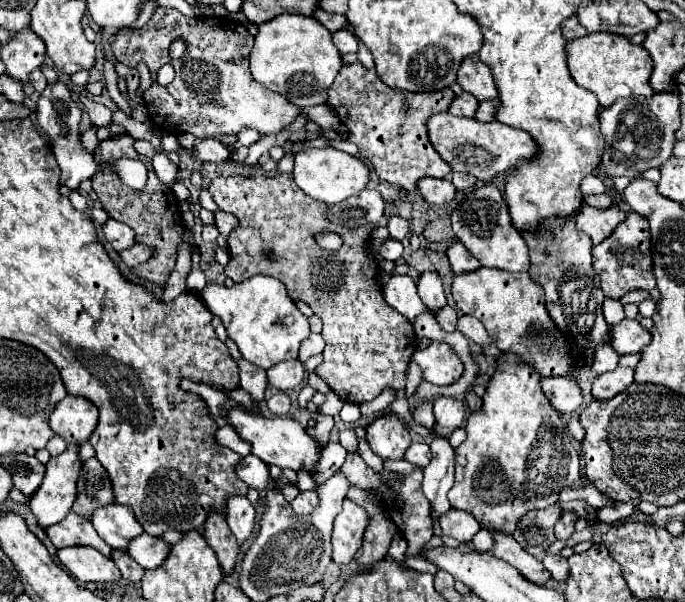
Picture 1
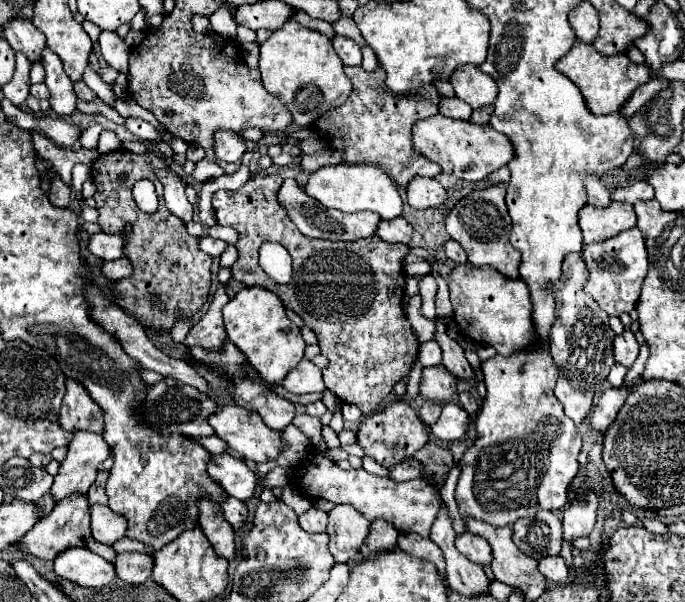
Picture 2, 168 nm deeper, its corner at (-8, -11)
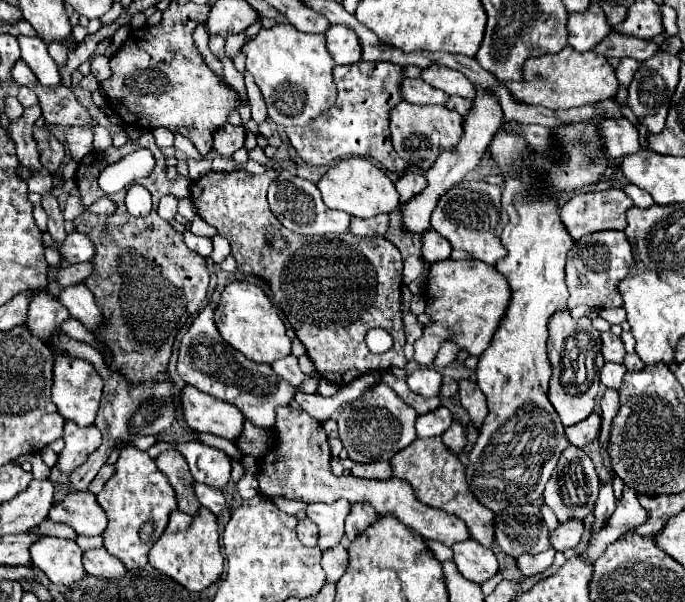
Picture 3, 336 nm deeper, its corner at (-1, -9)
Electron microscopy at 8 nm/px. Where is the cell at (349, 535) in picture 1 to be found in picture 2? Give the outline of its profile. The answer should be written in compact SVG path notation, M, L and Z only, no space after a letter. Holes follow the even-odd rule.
M338 504L328 512L328 548L336 562L350 562L368 536L370 522L352 506Z

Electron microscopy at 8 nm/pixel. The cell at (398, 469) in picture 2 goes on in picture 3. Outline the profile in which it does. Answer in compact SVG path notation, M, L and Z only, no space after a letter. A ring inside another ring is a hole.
M375 462L375 464L355 464L355 468L351 470L351 474L355 476L363 476L363 478L391 478L391 464L389 462Z

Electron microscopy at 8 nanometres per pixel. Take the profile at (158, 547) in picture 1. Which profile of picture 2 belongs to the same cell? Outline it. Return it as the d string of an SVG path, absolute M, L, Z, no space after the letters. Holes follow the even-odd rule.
M140 552L116 554L116 560L114 560L116 576L130 584L146 582L146 578L152 572L152 566L154 566L154 558L148 554L140 554Z

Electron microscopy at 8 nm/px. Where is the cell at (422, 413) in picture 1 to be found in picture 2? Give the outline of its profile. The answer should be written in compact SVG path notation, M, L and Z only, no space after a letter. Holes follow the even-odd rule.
M424 402L418 414L420 414L420 420L422 420L424 424L428 424L428 426L430 426L432 422L436 422L436 420L438 420L440 410L442 410L442 406L440 406L440 404L436 404L436 402Z

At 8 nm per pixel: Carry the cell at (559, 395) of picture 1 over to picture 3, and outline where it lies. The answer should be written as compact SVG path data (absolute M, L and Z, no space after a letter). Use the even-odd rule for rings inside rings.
M567 308L557 310L551 316L547 356L553 366L553 376L549 380L549 402L557 410L563 426L573 426L593 412L595 396L599 392L599 370L605 364L599 336L601 332L593 328L591 318L587 316L575 320Z

